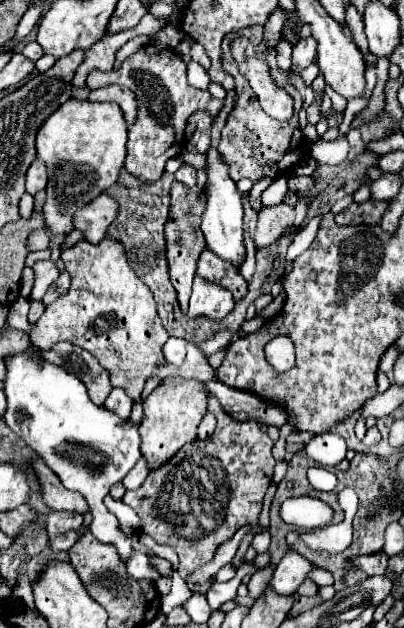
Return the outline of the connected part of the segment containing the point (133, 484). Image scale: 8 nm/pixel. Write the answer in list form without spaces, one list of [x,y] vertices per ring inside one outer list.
[[[139,459],[137,465],[123,479],[123,485],[125,485],[125,489],[137,489],[145,481],[145,477],[147,477],[147,463],[145,463],[145,459]]]

